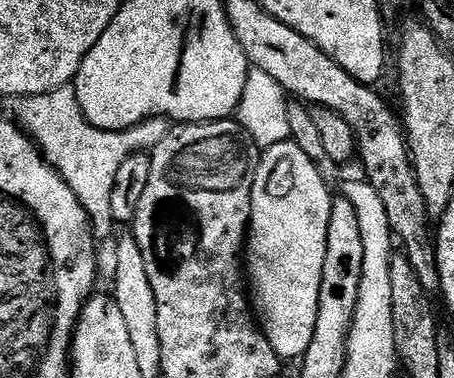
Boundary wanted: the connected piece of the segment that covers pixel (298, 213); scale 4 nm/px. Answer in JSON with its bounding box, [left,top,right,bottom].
[245,139,333,361]

